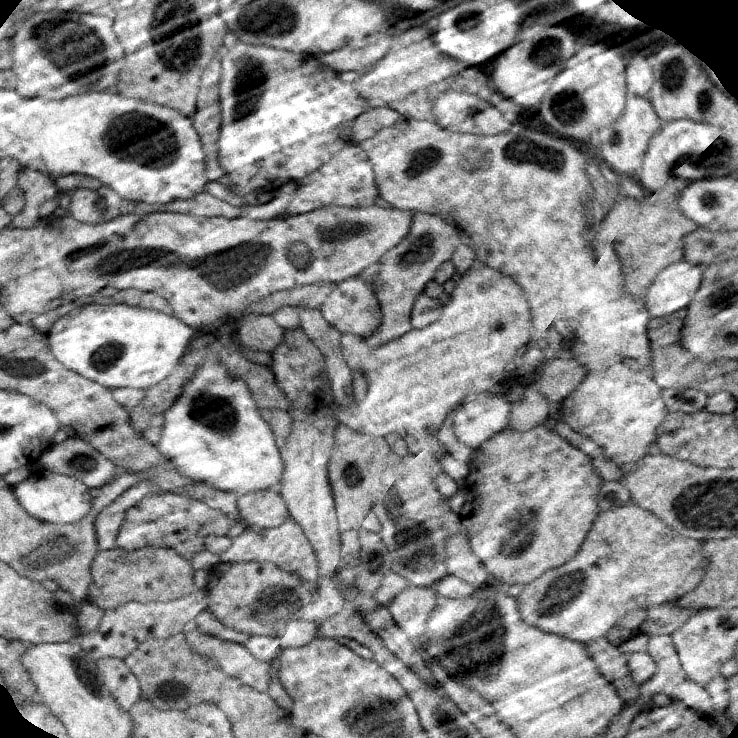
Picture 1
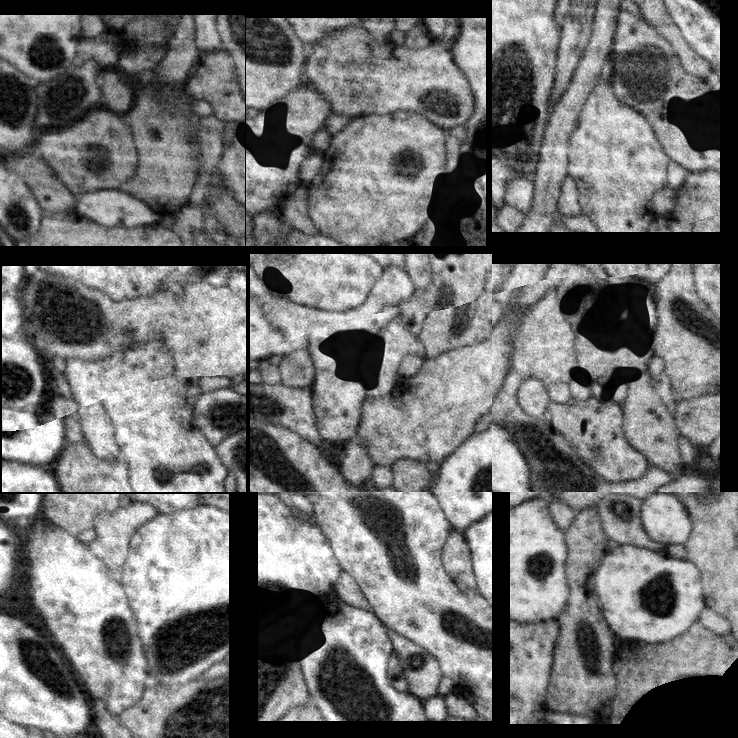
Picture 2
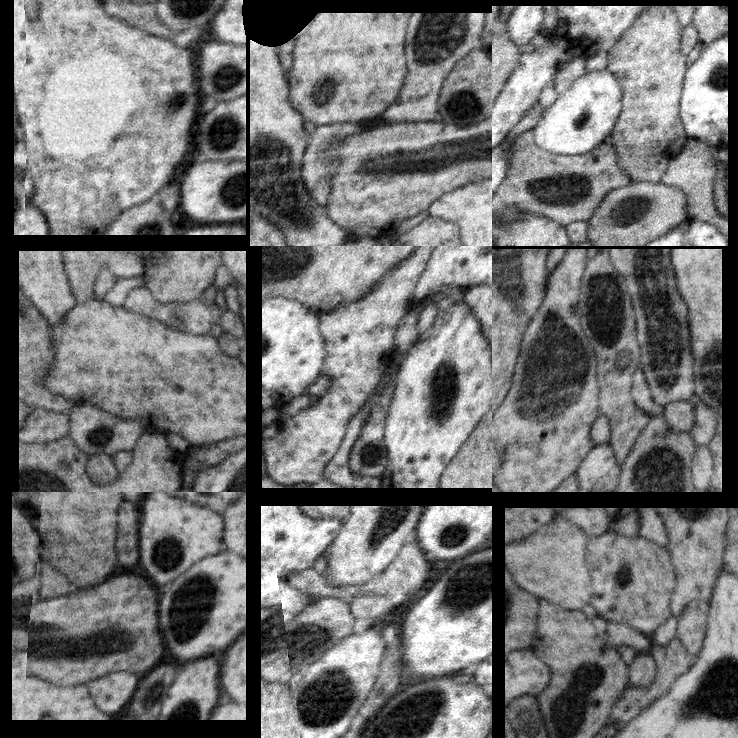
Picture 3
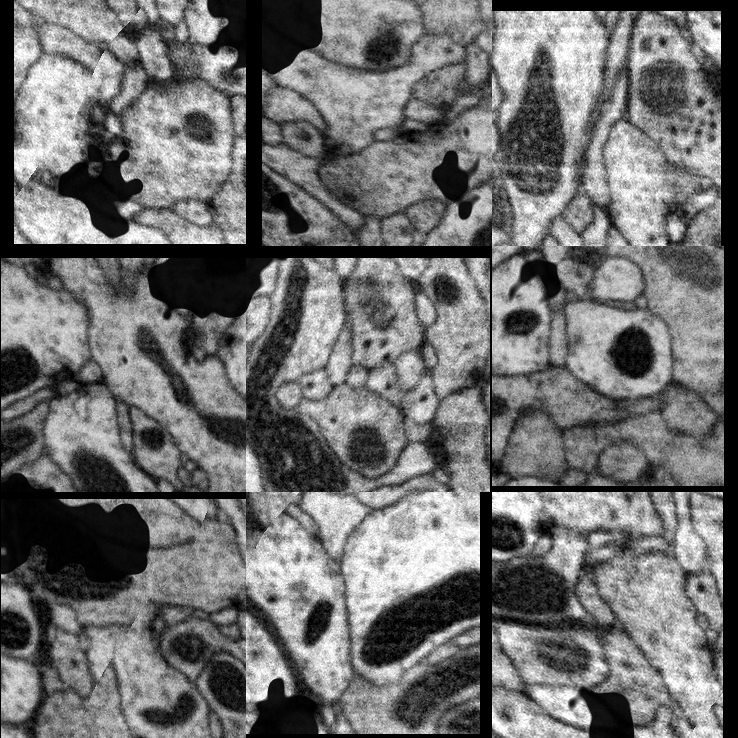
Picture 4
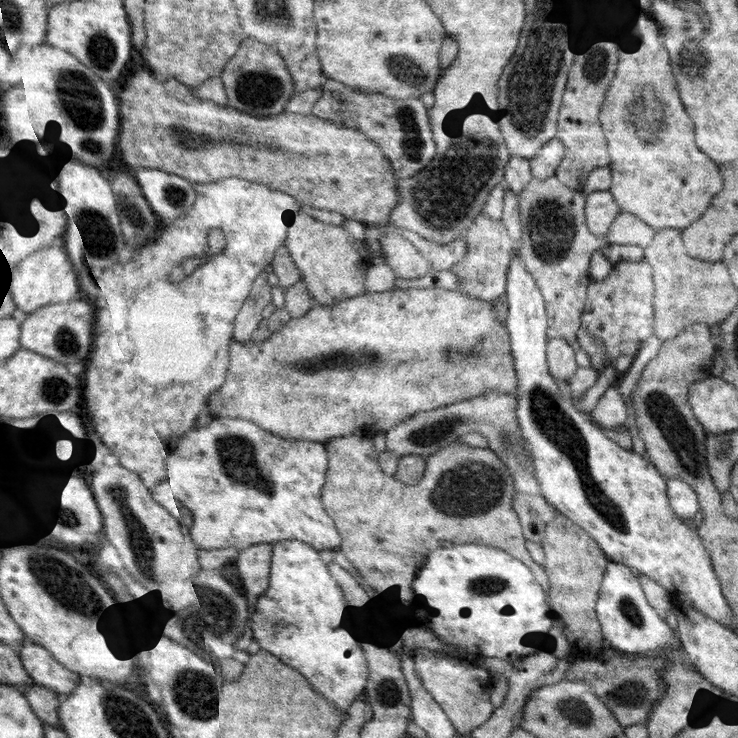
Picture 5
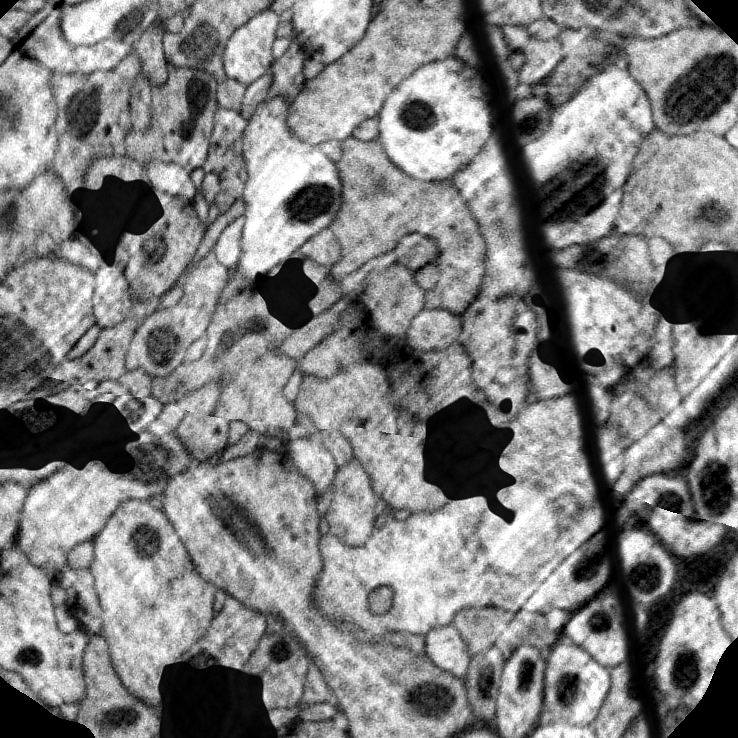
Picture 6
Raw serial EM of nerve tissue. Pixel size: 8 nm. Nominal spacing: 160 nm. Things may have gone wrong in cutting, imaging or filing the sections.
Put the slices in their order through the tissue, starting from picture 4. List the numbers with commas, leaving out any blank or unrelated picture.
4, 2, 1, 6, 3, 5

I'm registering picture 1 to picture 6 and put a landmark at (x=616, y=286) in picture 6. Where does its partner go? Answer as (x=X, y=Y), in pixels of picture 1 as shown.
(x=244, y=104)

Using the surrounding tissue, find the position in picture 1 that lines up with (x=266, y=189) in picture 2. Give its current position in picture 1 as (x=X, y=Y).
(x=597, y=417)

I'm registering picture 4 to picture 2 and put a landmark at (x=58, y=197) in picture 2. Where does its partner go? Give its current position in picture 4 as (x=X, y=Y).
(x=526, y=688)

